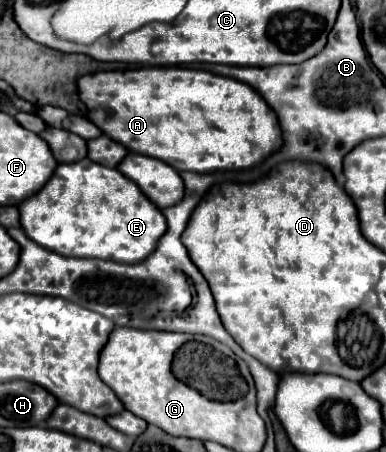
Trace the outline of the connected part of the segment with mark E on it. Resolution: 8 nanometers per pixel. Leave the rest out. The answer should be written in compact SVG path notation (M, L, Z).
M89 158L71 164L59 164L49 182L35 196L29 196L19 204L19 216L21 228L25 230L27 238L55 254L59 252L63 256L103 258L123 264L135 264L147 258L155 250L157 238L163 236L163 230L167 228L161 210L151 204L151 200L147 200L147 196L139 190L139 186L135 186L135 182L123 178L119 170L91 162Z

